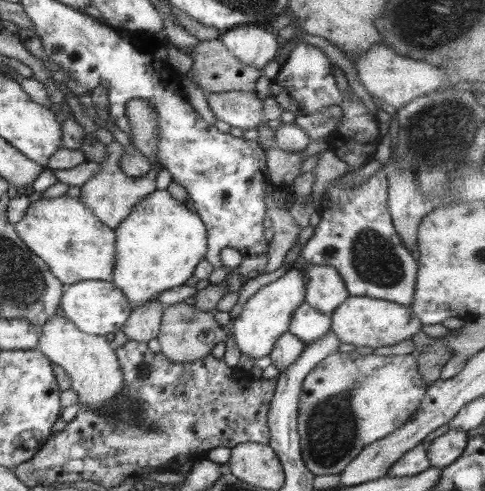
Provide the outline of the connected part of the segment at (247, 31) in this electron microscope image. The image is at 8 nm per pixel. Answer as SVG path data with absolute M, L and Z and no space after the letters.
M242 25L225 30L219 39L240 62L260 70L272 62L280 50L280 44L269 27Z

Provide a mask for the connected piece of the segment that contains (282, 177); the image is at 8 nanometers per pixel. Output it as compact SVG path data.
M277 147L268 148L267 167L271 173L273 184L284 184L289 187L293 180L300 174L302 166L301 153L285 152Z

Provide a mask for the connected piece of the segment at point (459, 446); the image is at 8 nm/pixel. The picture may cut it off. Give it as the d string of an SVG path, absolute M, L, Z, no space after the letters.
M449 430L434 439L426 449L432 467L444 468L461 457L466 448L469 436L466 430Z

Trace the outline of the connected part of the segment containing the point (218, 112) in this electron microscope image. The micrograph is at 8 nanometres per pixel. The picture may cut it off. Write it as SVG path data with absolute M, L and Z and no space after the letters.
M248 92L206 93L208 106L215 117L231 127L250 130L265 121L263 100Z

